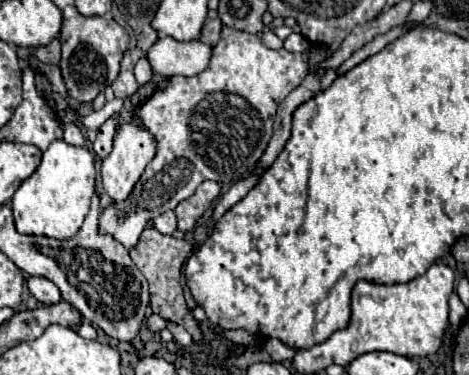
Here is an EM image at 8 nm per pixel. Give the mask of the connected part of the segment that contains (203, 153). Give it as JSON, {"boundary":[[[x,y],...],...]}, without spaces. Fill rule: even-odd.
{"boundary":[[[223,28],[205,72],[191,78],[171,78],[165,90],[155,92],[139,108],[141,122],[157,138],[157,154],[147,164],[129,198],[103,208],[99,216],[101,232],[131,250],[139,244],[143,228],[155,216],[173,210],[203,180],[229,186],[251,174],[273,136],[277,106],[307,76],[307,60],[307,54],[267,48],[257,34]]]}

